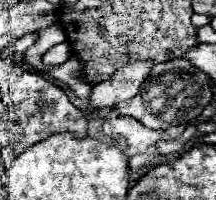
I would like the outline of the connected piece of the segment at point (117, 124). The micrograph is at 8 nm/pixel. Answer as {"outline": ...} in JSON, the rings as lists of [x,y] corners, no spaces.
{"outline":[[[110,112],[106,116],[106,132],[112,136],[122,134],[127,141],[126,156],[134,156],[144,152],[150,144],[156,144],[162,130],[152,130],[140,122],[136,122],[130,116],[120,116],[116,112]]]}

